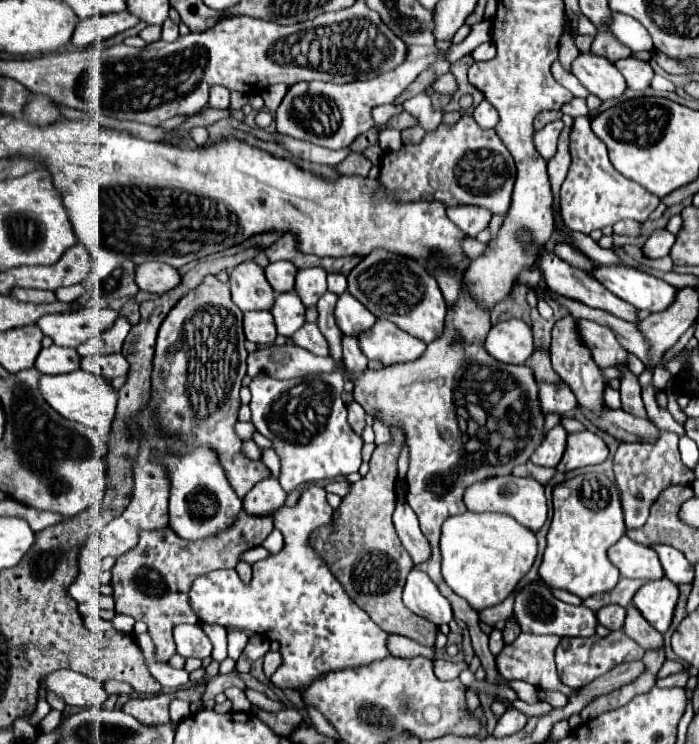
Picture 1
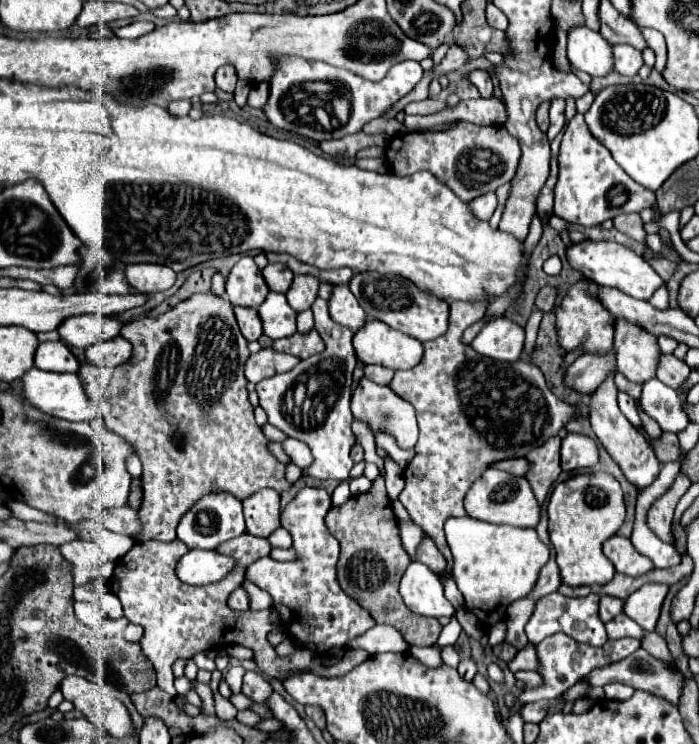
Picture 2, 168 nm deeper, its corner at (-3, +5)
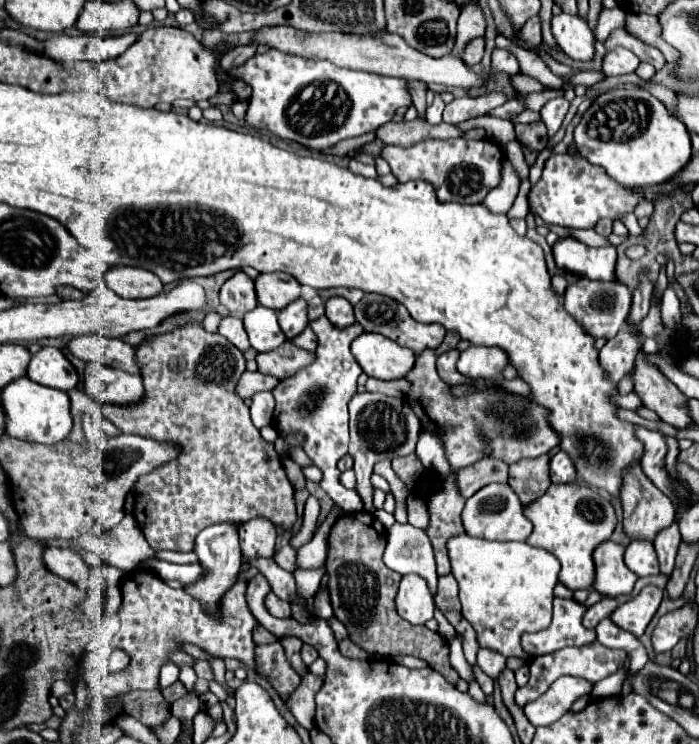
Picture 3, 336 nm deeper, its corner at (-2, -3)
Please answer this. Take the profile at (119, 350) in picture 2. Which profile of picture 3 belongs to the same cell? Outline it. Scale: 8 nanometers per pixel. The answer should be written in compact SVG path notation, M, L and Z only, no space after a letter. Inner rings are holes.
M88 363L84 371L84 391L102 405L136 405L144 399L144 385L138 375Z

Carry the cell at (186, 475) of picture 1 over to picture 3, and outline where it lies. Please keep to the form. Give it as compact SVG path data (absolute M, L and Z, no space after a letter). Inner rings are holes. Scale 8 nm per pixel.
M218 523L212 527L206 527L198 537L196 537L196 547L194 547L196 555L200 557L200 565L206 569L206 573L202 573L202 577L192 583L190 587L186 587L184 591L188 595L192 595L192 599L202 601L206 605L208 615L212 615L214 619L218 619L216 615L216 607L220 607L220 595L224 595L224 591L230 591L230 587L236 583L236 575L240 571L240 543L238 543L238 529L230 523Z

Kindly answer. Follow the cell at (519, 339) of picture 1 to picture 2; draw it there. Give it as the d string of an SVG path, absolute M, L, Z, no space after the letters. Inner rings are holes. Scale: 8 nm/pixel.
M497 317L479 331L471 347L491 359L517 361L523 355L525 329L509 317Z

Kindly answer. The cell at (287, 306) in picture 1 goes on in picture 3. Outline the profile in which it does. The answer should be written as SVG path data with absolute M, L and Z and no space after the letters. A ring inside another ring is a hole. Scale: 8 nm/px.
M262 305L244 315L244 329L248 333L252 349L256 349L258 353L272 351L272 347L276 349L286 341L276 317L276 311Z

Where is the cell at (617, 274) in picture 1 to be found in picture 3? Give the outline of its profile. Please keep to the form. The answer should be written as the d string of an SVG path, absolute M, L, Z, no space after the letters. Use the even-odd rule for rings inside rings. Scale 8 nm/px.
M560 237L552 245L552 253L560 269L566 269L596 281L616 281L614 247L588 247L572 237Z

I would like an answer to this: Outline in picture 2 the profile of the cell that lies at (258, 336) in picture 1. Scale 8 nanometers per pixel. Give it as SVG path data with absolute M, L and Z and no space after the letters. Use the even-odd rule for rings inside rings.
M235 307L235 317L237 323L241 327L241 333L247 341L257 341L263 335L263 327L261 327L261 319L257 315L255 309L249 307Z

